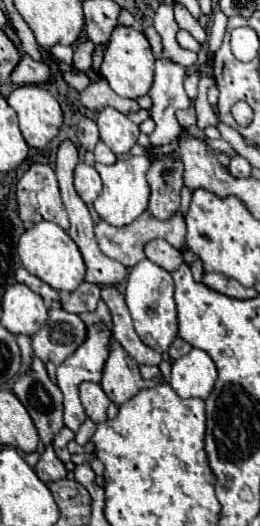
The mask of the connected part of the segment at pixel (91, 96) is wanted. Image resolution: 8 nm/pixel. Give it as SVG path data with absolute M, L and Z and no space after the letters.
M98 79L94 83L90 83L82 93L82 105L90 111L102 111L104 107L114 107L118 109L120 113L130 113L130 111L136 111L138 109L138 103L136 101L130 101L130 99L124 99L124 97L118 97L110 85L104 81L104 79Z

